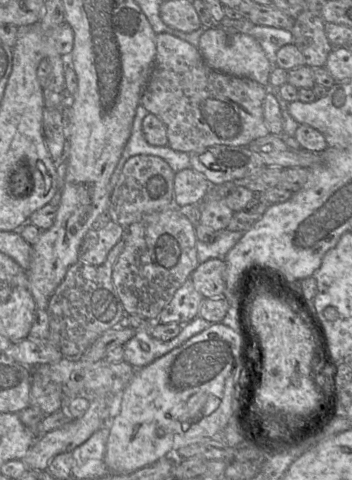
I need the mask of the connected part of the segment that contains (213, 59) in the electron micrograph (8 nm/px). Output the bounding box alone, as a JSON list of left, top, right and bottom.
[198,26,272,87]

